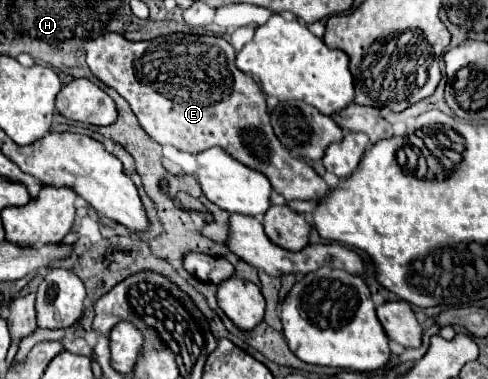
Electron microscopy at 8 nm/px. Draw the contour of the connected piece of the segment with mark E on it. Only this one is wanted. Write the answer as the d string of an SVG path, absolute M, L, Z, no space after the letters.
M107 32L107 34L101 34L101 36L95 38L95 40L85 42L85 52L87 52L87 66L91 68L91 72L93 72L101 82L105 82L107 86L115 88L115 90L129 102L129 106L131 106L131 110L135 112L135 116L137 116L141 128L143 128L157 144L161 144L161 146L173 146L173 148L183 150L183 152L189 152L189 154L199 154L199 152L203 152L203 150L207 150L207 148L219 146L219 148L223 148L225 152L229 152L235 160L239 160L241 164L245 164L245 166L249 166L249 168L253 168L253 170L263 172L263 174L269 178L269 182L273 184L273 190L279 192L281 196L285 196L287 202L291 202L291 200L321 200L321 198L325 198L325 196L331 192L331 186L325 184L325 180L323 180L311 166L299 162L297 158L293 158L293 176L291 176L291 154L289 154L287 148L283 148L283 144L277 140L277 136L275 136L275 132L273 132L273 128L271 128L269 114L267 114L267 108L265 108L265 94L261 92L259 84L257 84L251 76L247 76L245 72L239 72L239 70L237 70L237 66L235 66L235 50L233 50L233 46L231 46L225 38L219 38L219 36L191 36L191 38L189 38L189 36L173 34L173 36L159 36L159 38L153 38L153 40L147 40L147 42L131 42L131 40L127 40L125 36L121 36L121 34L117 34L117 32Z

